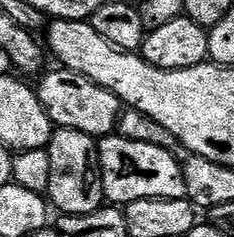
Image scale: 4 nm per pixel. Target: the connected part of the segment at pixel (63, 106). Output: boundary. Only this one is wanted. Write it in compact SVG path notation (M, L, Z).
M56 68L40 75L35 89L47 116L53 121L54 127L75 132L87 132L98 140L112 135L121 121L123 104L107 88L87 80L79 72L71 72L64 68Z

